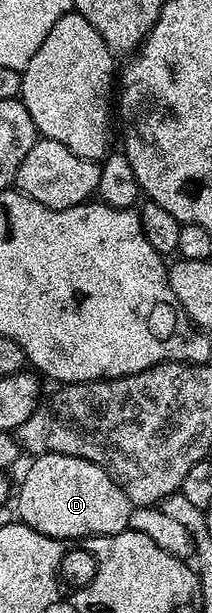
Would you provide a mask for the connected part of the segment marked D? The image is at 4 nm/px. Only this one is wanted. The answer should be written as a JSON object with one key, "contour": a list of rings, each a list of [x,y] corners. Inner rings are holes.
{"contour":[[[43,452],[33,459],[34,463],[26,470],[26,475],[22,478],[22,487],[17,487],[16,502],[18,498],[18,514],[17,517],[25,526],[30,526],[36,532],[40,532],[49,538],[107,538],[113,534],[121,534],[123,530],[130,525],[130,512],[132,504],[128,500],[128,496],[118,487],[112,480],[112,476],[108,476],[108,472],[104,472],[104,468],[100,468],[96,464],[92,464],[88,460],[80,460],[76,456],[68,456],[67,454],[55,454],[53,452]]]}

